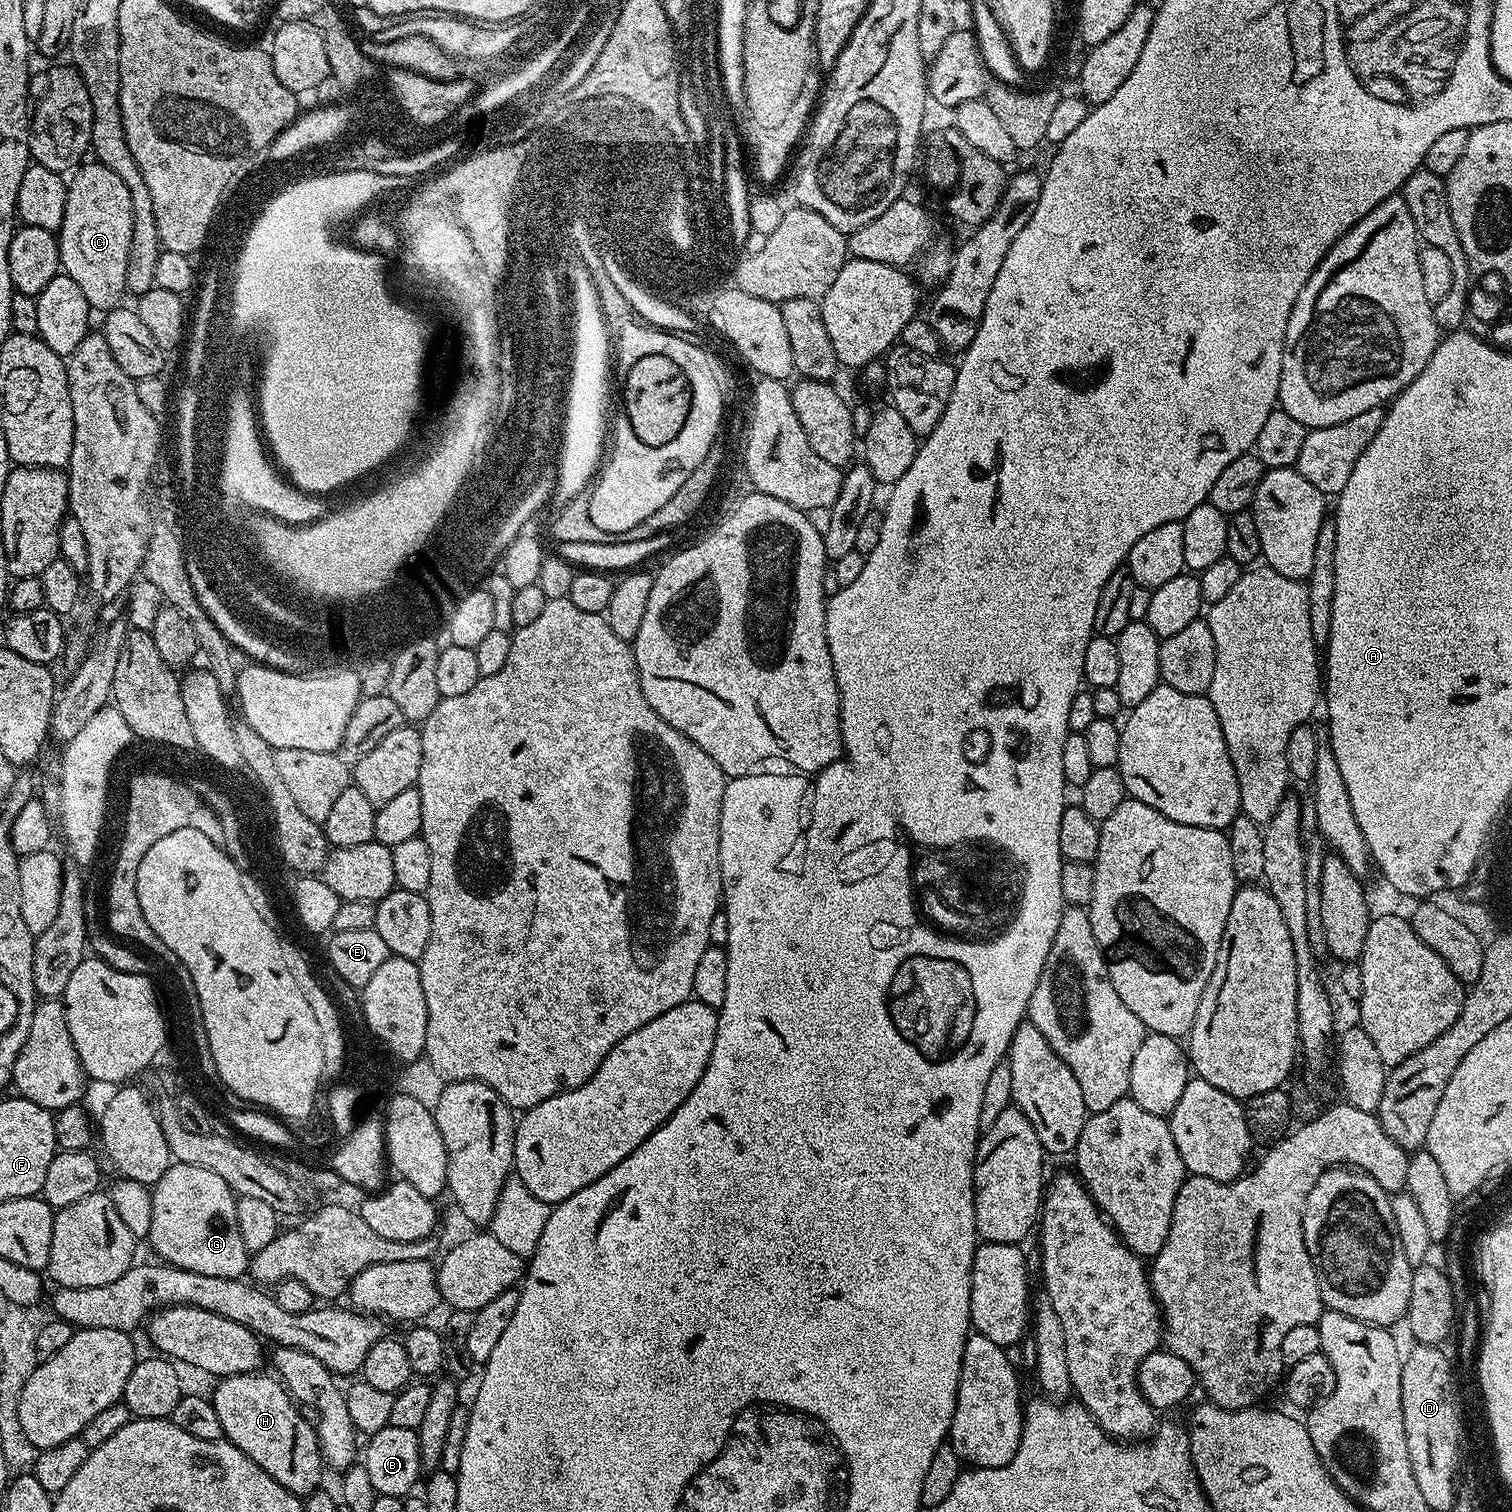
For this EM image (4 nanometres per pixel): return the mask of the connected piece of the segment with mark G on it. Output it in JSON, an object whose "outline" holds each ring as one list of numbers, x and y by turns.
{"outline":[[173,1163,172,1167,166,1170,166,1174,162,1174,160,1181,152,1188,154,1218,150,1218,150,1230,146,1237,147,1243,152,1243,153,1250,160,1255,157,1257,165,1264,172,1264,176,1268,181,1268,182,1270,193,1272,194,1274,206,1274,210,1278,230,1278,231,1280,239,1280,249,1271,250,1253,246,1242,242,1242,242,1230,238,1230,237,1199,236,1193,232,1191,230,1186,226,1186,226,1182,222,1182,222,1178,218,1178,218,1174,214,1174,214,1170,202,1170,202,1166,186,1166,185,1164]]}

